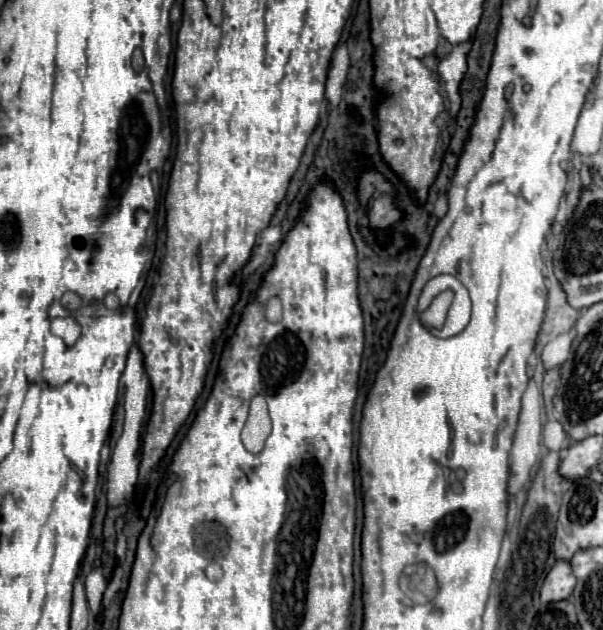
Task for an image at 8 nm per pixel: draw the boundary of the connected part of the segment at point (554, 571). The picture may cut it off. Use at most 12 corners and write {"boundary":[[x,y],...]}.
{"boundary":[[557,561],[541,587],[541,603],[569,599],[575,577],[567,561]]}

